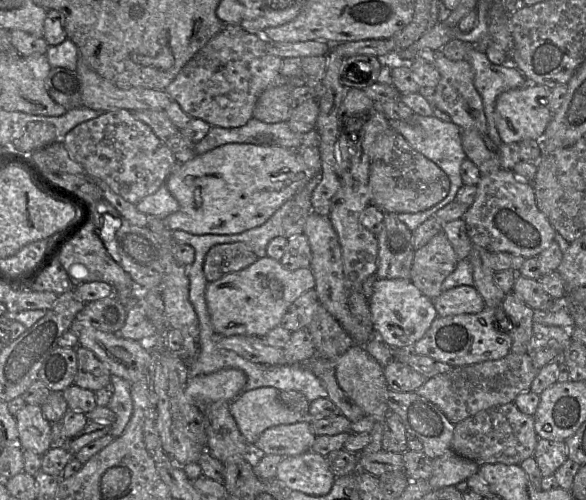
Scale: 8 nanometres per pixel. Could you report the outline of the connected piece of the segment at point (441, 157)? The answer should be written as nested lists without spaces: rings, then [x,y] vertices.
[[[413,114],[406,120],[388,120],[389,126],[400,133],[409,143],[409,145],[418,153],[436,164],[449,178],[450,187],[447,196],[434,205],[433,207],[417,213],[399,213],[399,220],[403,222],[409,230],[414,231],[425,220],[434,216],[444,206],[455,200],[458,190],[462,187],[463,182],[460,175],[462,162],[467,158],[461,142],[461,129],[453,122],[442,121],[433,116],[421,116]]]

